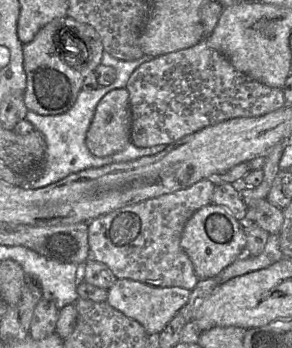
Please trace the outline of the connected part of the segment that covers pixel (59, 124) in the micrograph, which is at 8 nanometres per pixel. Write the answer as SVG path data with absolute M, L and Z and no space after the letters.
M106 51L102 55L101 64L111 66L116 71L116 78L112 84L106 87L99 86L98 88L90 91L81 90L73 106L65 113L59 115L40 115L33 111L28 110L25 119L29 121L34 129L42 134L46 143L46 151L39 175L35 178L28 178L24 176L24 185L29 185L31 188L41 189L53 183L56 183L67 176L78 173L80 171L99 168L113 163L122 163L127 161L134 161L142 157L153 156L165 150L167 145L157 145L148 148L139 148L131 141L120 152L112 154L107 157L96 157L92 155L85 145L85 138L87 131L92 122L95 109L102 97L113 89L125 88L131 74L144 62L152 60L155 57L143 55L140 59L133 61L119 60Z

